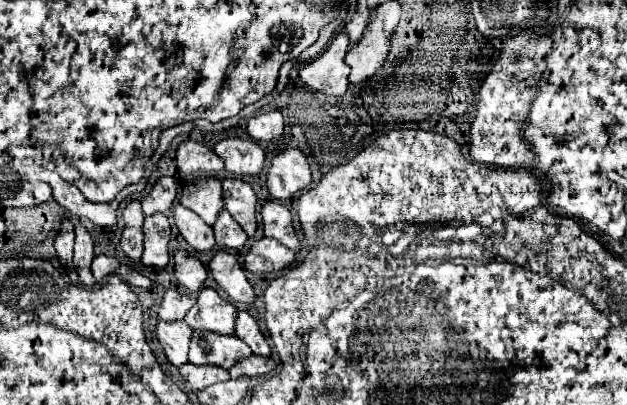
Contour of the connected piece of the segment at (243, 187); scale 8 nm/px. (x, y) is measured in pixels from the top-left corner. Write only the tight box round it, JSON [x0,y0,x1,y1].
[222,178,258,238]

